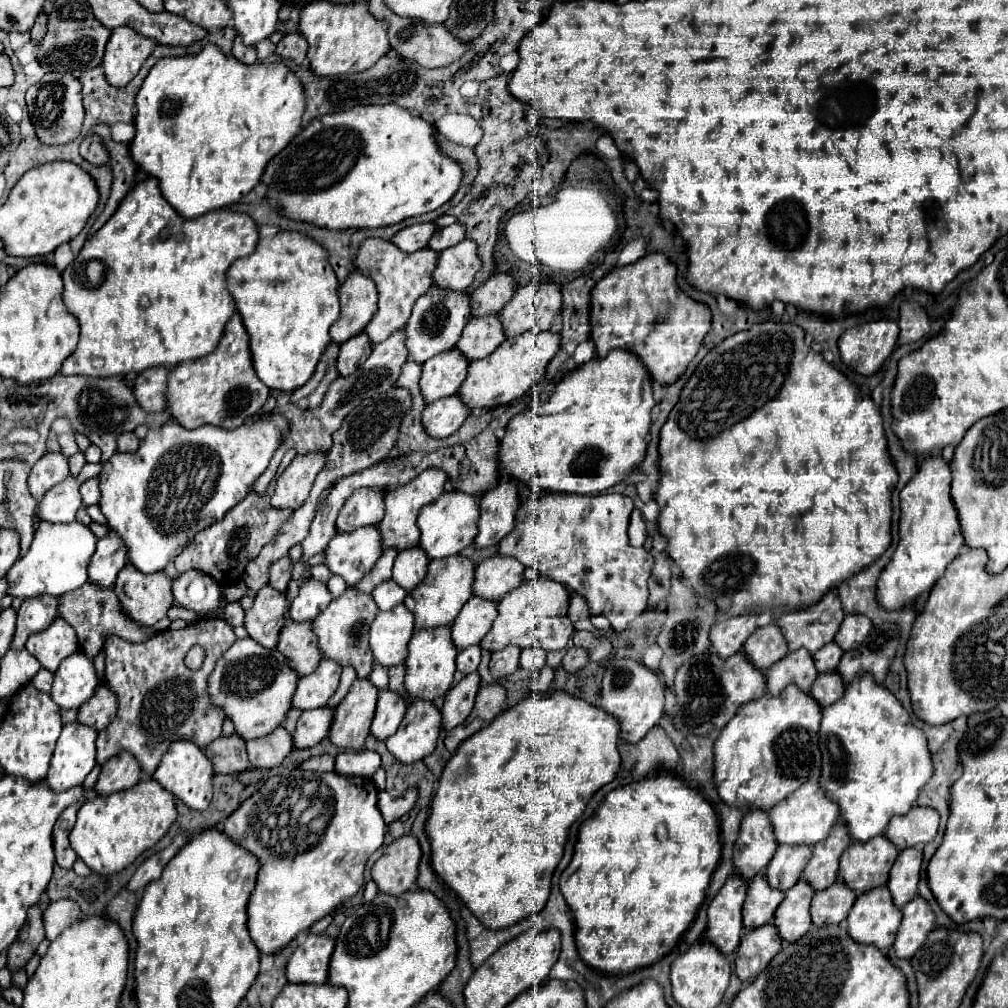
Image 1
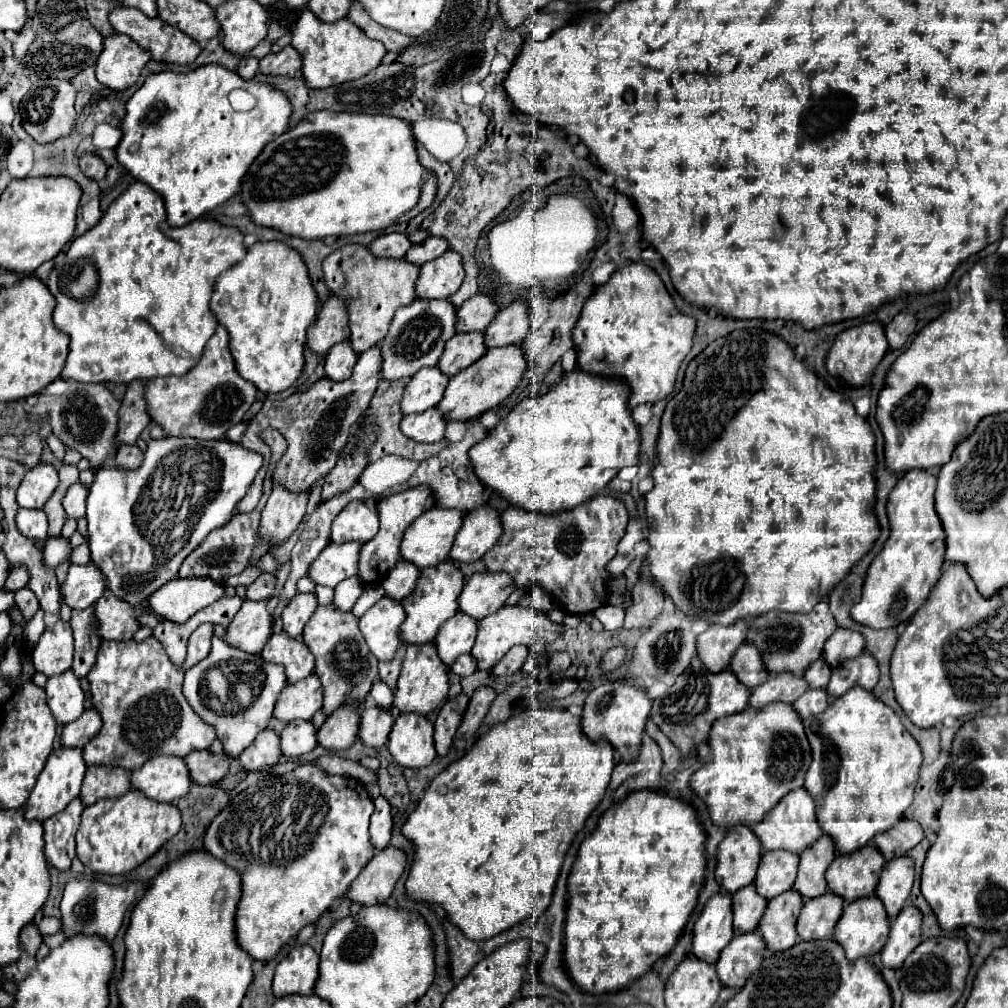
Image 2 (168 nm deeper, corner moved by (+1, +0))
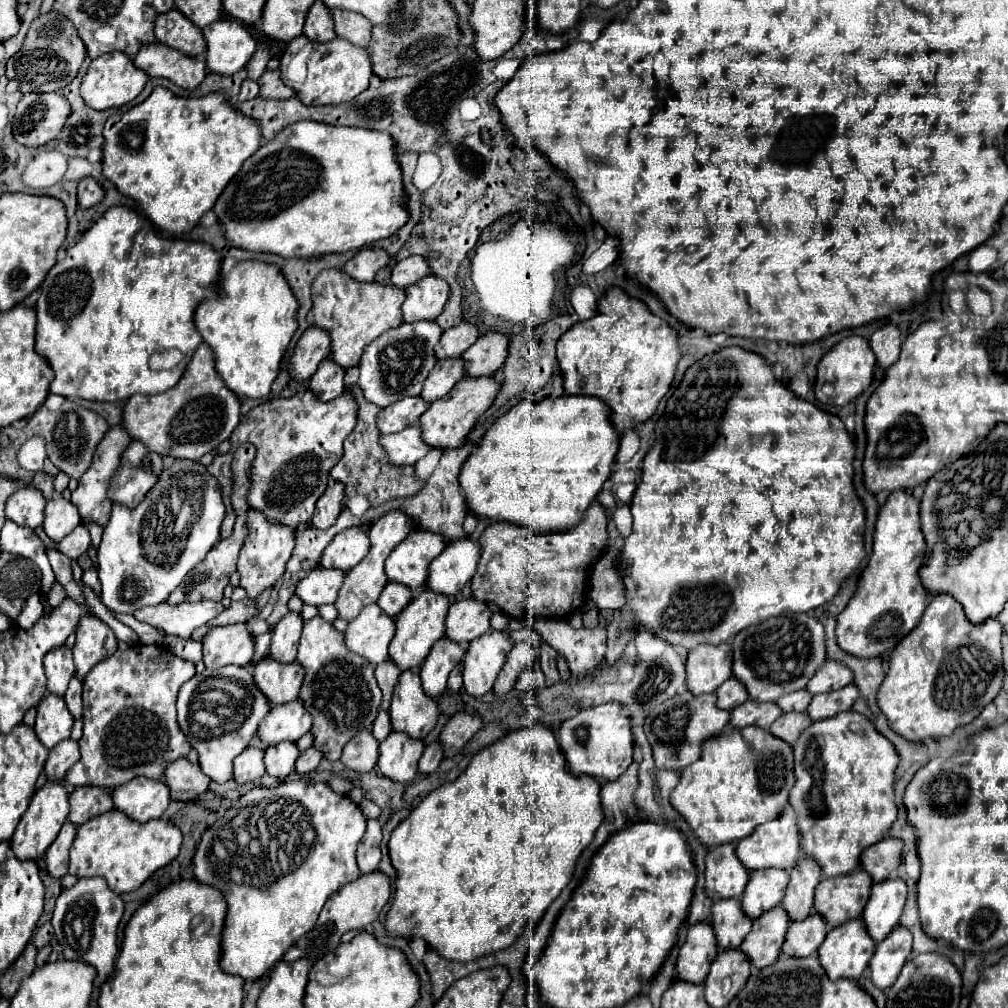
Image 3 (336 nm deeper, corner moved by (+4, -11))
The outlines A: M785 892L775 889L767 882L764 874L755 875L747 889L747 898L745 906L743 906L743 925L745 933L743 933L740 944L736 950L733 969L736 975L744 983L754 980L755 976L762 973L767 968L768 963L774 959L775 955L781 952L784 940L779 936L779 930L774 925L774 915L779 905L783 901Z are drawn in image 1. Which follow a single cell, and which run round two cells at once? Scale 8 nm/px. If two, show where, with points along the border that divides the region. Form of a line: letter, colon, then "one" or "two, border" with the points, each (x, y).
A: two, border (773, 922), (755, 926), (745, 931)

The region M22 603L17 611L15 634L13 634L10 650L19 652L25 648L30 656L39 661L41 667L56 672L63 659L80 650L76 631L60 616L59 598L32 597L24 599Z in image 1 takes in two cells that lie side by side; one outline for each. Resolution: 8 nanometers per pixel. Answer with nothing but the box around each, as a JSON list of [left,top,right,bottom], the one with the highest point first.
[[10,596,60,652],[24,616,80,672]]

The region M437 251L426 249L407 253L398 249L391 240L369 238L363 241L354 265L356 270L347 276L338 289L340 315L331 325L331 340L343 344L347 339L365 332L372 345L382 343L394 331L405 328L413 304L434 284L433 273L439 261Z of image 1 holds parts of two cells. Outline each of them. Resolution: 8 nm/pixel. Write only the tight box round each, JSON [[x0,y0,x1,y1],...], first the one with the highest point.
[[354,238,439,345],[331,270,379,344]]

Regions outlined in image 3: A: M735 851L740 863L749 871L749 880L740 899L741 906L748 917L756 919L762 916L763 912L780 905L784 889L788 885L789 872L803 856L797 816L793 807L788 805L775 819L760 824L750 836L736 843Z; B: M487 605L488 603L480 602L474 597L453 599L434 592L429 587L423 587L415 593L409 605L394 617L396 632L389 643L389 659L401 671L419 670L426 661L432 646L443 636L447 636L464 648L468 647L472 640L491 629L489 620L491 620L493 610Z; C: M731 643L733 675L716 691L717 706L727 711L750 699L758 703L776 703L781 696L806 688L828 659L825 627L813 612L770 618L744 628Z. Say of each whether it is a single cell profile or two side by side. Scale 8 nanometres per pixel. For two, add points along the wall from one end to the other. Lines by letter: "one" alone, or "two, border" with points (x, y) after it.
A: two, border (749, 871), (764, 867), (775, 867), (782, 868), (788, 872)
B: two, border (453, 599), (448, 606), (444, 619), (445, 635)
C: two, border (733, 674), (746, 689), (747, 695), (750, 698)

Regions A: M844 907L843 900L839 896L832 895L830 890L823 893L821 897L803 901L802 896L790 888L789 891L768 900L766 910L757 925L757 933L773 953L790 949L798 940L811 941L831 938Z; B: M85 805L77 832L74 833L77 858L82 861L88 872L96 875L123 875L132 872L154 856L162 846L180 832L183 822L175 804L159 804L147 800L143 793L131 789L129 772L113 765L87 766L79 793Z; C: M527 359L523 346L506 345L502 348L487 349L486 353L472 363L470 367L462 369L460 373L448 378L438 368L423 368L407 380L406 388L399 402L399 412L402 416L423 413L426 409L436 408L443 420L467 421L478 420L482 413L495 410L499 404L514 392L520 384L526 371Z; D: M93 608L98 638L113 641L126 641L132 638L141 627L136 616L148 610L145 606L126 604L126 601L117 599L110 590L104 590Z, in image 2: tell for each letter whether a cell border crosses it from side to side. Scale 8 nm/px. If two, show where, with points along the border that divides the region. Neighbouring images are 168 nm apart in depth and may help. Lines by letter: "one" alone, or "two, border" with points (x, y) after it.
A: two, border (804, 901), (795, 925), (799, 939)
B: two, border (130, 790), (120, 796), (100, 799), (85, 806)
C: two, border (449, 378), (440, 399), (435, 405), (436, 407)
D: one

